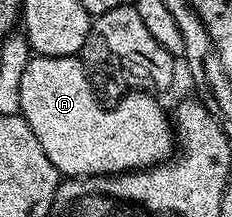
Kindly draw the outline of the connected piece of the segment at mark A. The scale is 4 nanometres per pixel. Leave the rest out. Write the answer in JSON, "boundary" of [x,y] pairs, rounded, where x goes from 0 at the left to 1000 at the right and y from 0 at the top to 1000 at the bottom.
{"boundary":[[[134,258],[86,364],[86,530],[172,641],[190,714],[284,816],[552,797],[694,760],[754,700],[759,613],[677,442],[565,419],[496,502],[435,502],[371,318],[332,258]]]}

